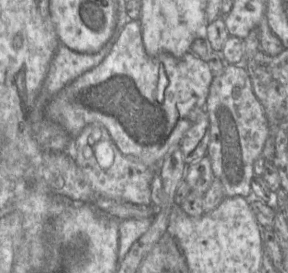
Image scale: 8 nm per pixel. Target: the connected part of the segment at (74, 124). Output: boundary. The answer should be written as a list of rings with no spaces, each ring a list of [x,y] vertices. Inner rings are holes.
[[[130,20],[125,24],[103,60],[68,84],[48,102],[45,107],[45,116],[51,122],[63,127],[71,138],[75,138],[90,124],[102,125],[123,155],[138,158],[146,166],[157,168],[158,173],[158,167],[169,149],[180,145],[184,134],[197,118],[199,111],[204,109],[213,77],[208,64],[192,52],[187,52],[179,58],[168,53],[161,53],[156,57],[148,56],[143,46],[140,23],[138,20]],[[160,66],[164,68],[168,82],[163,100],[158,102],[156,90]]]

